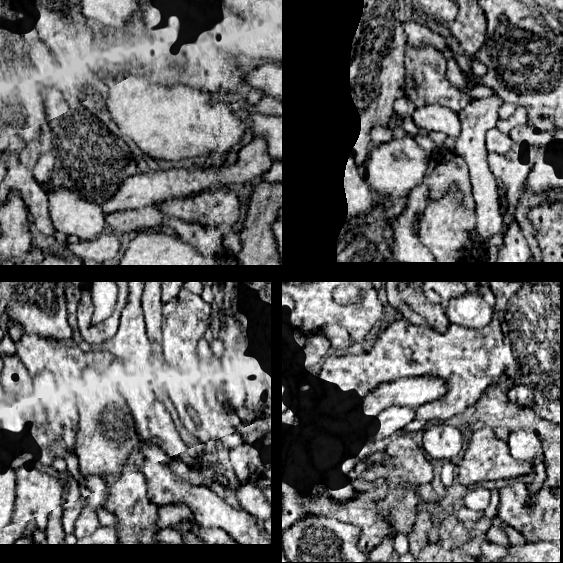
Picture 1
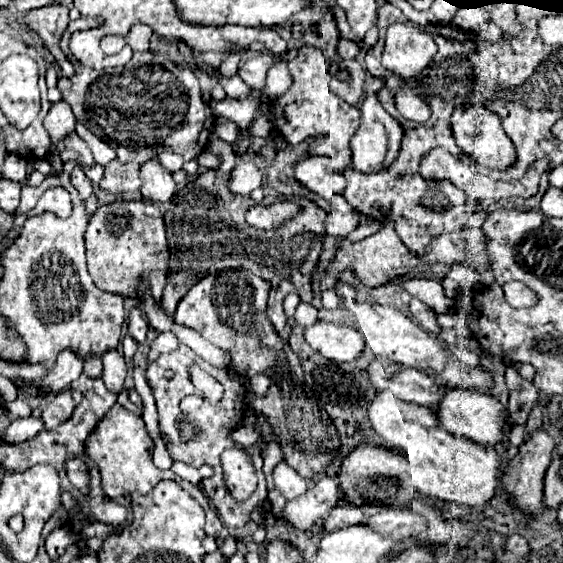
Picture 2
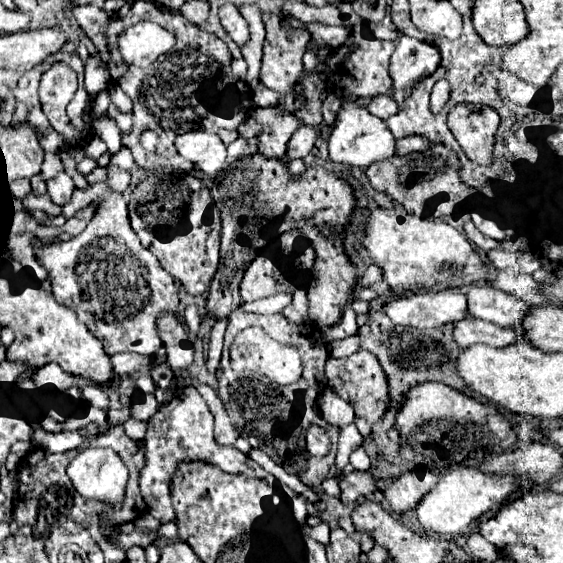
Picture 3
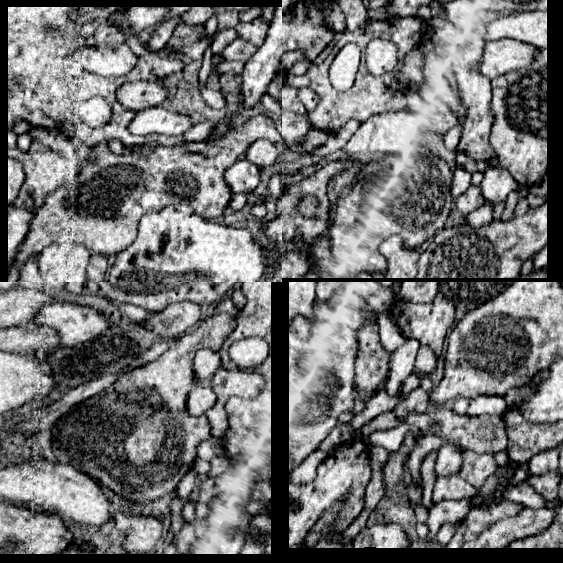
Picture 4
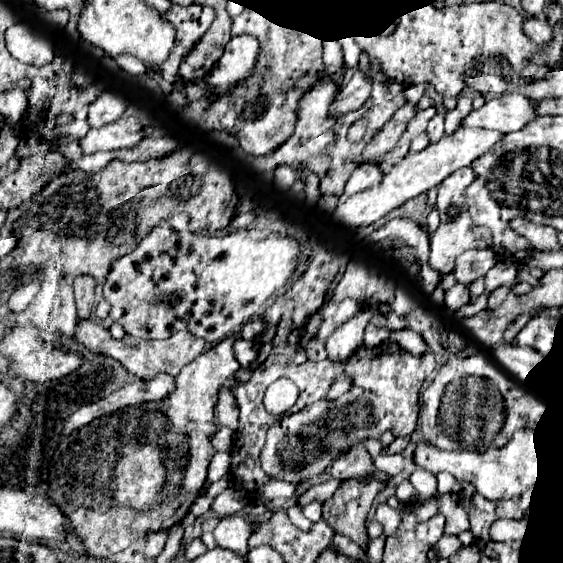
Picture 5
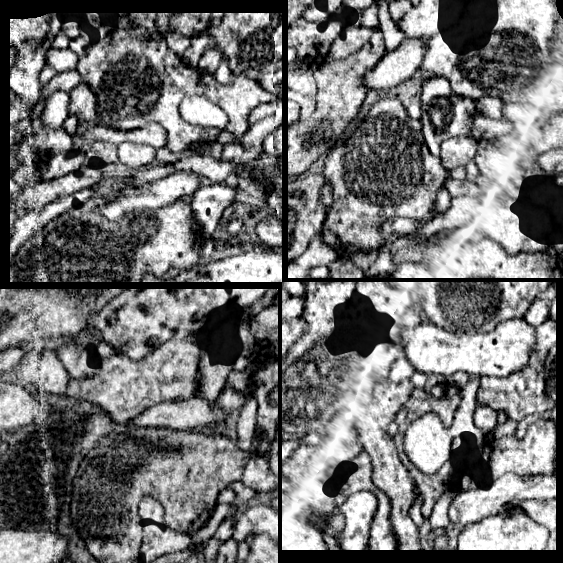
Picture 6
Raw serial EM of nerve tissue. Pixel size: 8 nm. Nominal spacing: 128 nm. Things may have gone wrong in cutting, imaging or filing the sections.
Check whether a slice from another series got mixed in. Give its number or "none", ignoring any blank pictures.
none

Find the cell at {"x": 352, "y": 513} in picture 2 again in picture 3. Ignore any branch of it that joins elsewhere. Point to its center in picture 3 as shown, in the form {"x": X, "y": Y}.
{"x": 408, "y": 488}

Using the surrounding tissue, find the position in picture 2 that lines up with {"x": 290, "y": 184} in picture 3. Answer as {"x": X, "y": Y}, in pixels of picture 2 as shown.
{"x": 242, "y": 213}

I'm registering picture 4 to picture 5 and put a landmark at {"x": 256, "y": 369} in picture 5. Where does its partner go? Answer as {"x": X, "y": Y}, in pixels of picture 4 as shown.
{"x": 253, "y": 336}

